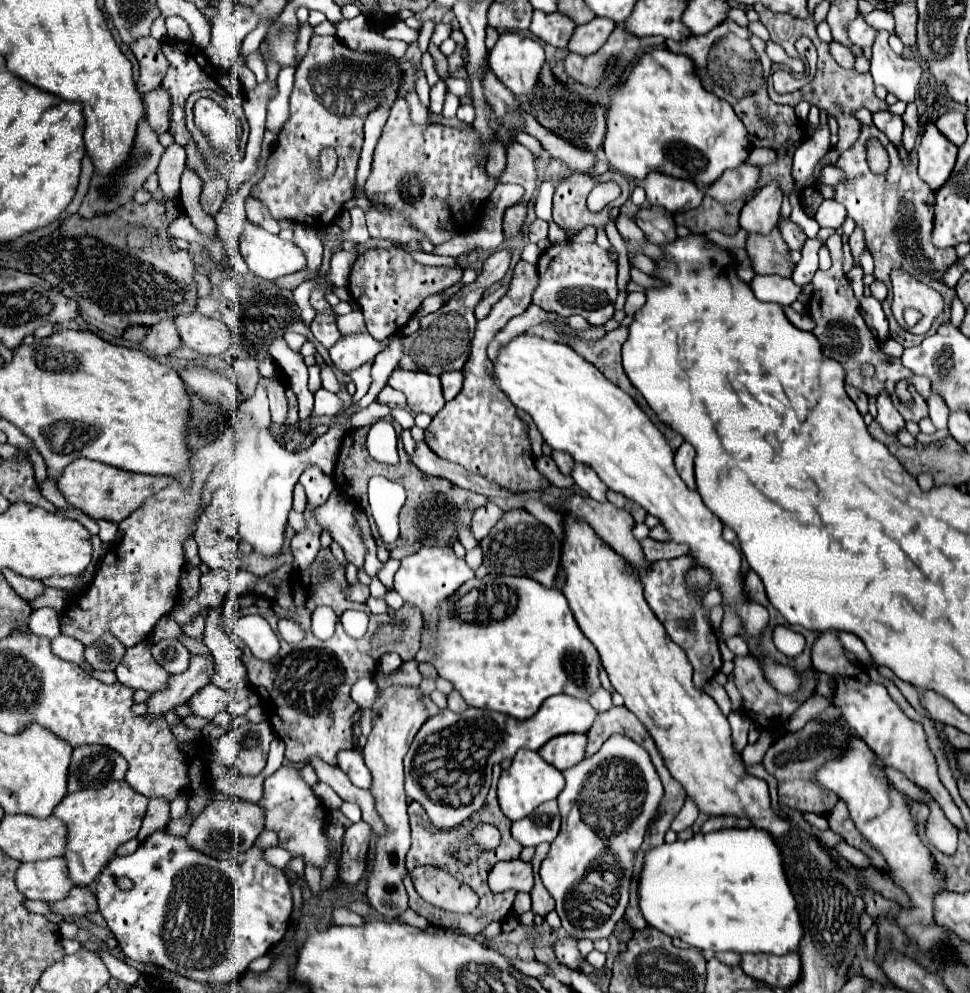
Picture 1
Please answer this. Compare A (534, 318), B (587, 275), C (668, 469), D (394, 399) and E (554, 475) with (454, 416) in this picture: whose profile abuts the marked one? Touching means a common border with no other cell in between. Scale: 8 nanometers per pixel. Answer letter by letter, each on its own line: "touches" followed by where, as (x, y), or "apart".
A: touches (501, 330)
B: touches (536, 284)
C: touches (498, 387)
D: apart
E: touches (540, 472)

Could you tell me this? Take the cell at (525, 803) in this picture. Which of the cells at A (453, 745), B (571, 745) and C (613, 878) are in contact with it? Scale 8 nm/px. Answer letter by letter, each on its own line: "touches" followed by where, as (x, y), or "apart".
A: touches (526, 749)
B: touches (548, 762)
C: touches (564, 784)

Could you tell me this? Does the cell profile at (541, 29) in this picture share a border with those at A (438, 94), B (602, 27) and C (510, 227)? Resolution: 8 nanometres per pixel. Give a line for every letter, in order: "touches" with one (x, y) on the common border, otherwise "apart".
A: apart
B: touches (571, 35)
C: apart

